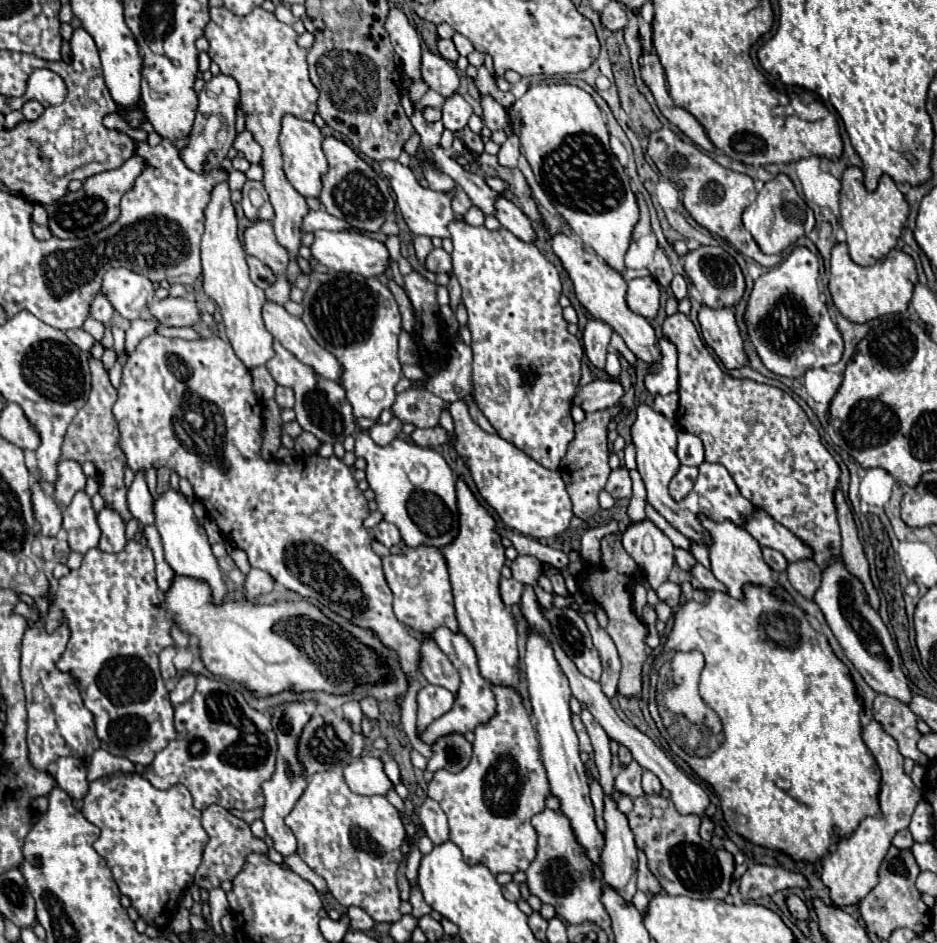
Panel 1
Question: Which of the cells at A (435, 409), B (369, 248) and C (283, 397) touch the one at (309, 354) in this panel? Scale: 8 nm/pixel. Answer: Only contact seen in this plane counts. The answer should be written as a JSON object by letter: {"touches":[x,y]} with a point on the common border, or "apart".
{"A":"apart","B":"apart","C":"apart"}

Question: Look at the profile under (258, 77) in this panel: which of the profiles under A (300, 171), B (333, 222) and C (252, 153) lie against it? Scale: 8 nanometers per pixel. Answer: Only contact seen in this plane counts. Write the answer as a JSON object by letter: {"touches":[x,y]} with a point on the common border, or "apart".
{"A":{"touches":[282,154]},"B":{"touches":[300,222]},"C":{"touches":[257,144]}}

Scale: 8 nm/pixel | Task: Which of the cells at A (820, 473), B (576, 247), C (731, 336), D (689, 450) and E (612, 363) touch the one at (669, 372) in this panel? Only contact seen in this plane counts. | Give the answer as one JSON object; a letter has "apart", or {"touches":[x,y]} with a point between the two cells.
{"A":{"touches":[676,360]},"B":{"touches":[659,352]},"C":"apart","D":"apart","E":"apart"}

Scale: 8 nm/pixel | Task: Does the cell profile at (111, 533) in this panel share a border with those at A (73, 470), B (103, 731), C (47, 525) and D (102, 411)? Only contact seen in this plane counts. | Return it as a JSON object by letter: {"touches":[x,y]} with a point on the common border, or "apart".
{"A":"apart","B":{"touches":[114,552]},"C":"apart","D":{"touches":[116,510]}}

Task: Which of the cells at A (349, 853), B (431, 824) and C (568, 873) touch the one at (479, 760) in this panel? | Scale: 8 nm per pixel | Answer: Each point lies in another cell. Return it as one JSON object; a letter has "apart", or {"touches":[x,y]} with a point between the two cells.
{"A":"apart","B":{"touches":[443,812]},"C":{"touches":[537,837]}}

